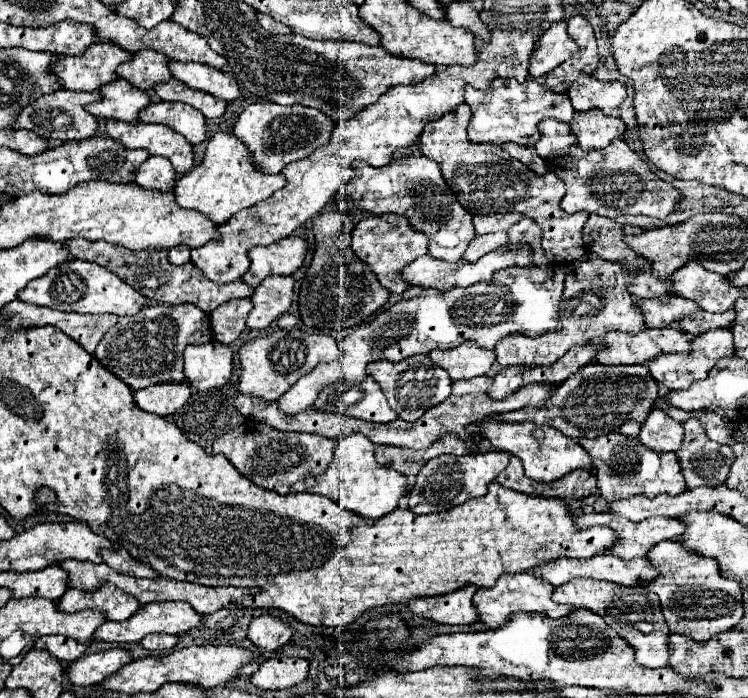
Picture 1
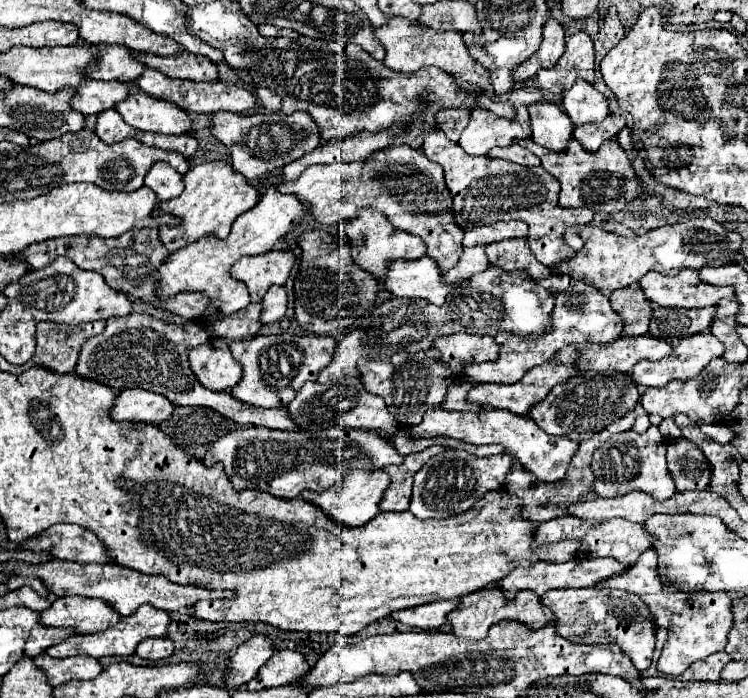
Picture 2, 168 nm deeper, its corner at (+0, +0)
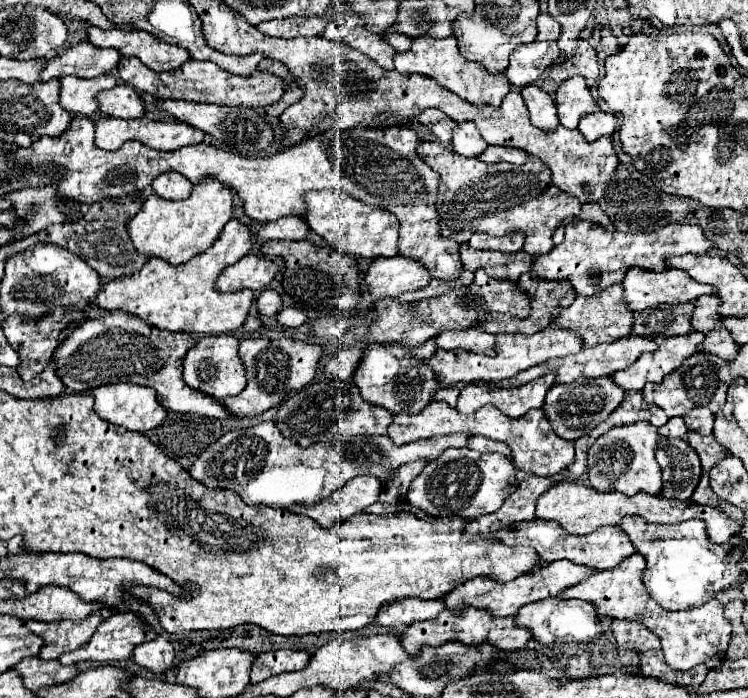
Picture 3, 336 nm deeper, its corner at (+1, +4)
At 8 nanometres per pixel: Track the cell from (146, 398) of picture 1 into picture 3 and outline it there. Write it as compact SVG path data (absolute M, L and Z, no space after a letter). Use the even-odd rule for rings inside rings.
M106 384L106 386L98 386L98 388L90 390L88 394L94 396L94 400L96 400L94 410L102 420L124 426L128 430L148 432L148 430L156 428L166 418L164 406L160 406L160 402L156 402L156 392L152 388L146 388L146 386L138 386L138 384Z

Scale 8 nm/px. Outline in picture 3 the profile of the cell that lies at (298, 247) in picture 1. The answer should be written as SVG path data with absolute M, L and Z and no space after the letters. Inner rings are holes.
M248 254L240 258L236 264L224 268L224 272L216 280L216 288L220 292L242 290L242 288L260 292L272 282L276 274L278 274L278 266L272 260L268 260L266 256Z

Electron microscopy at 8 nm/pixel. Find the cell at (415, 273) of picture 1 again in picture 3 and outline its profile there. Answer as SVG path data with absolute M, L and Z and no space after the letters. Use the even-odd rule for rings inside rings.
M376 258L366 272L366 284L374 298L386 298L416 292L430 284L430 276L414 258Z

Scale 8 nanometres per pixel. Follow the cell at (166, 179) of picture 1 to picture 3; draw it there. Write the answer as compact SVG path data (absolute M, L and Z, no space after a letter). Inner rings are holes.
M168 172L168 174L160 174L154 178L152 190L154 194L166 200L184 200L192 192L192 182L188 182L188 178L184 178L182 174Z

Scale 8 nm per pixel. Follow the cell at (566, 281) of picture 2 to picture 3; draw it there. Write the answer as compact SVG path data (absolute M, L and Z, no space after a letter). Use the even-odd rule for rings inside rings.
M525 273L519 279L519 286L532 298L532 302L530 302L532 312L530 312L528 320L512 320L512 318L504 318L504 316L494 316L494 320L490 320L486 326L482 326L482 330L492 332L492 334L498 334L498 332L534 334L536 330L542 330L544 326L548 326L548 322L552 322L552 318L556 318L556 314L560 314L560 310L564 306L570 306L576 300L576 292L572 290L570 282L544 282L540 278L532 278L528 273Z

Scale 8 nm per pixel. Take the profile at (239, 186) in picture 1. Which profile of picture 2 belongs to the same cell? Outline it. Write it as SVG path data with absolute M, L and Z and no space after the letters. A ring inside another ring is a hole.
M203 162L191 168L191 174L183 176L185 182L185 190L181 196L171 198L171 200L163 200L155 206L155 216L159 214L169 214L181 220L179 226L159 226L159 240L165 244L165 248L171 250L179 250L189 242L197 242L203 236L215 236L215 238L227 238L233 220L251 210L257 200L259 200L259 192L257 188L249 186L247 180L233 170L231 164L225 162Z

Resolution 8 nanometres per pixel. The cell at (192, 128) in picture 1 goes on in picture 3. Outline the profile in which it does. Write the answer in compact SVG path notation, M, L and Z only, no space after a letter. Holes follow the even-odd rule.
M126 84L100 92L98 106L102 114L114 116L114 118L144 118L146 114L146 104L142 96Z

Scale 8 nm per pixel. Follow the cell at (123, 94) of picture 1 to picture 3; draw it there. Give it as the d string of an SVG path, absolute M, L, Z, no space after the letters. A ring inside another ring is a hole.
M112 74L106 76L98 76L98 78L76 78L76 76L64 76L60 78L60 104L64 106L64 110L72 112L72 114L82 114L82 116L90 116L98 110L96 106L96 94L100 90L108 90L112 86L116 86L116 78Z

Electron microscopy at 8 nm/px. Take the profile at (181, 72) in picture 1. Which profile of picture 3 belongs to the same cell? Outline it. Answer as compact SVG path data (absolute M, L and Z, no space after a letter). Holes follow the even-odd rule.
M86 24L86 32L94 46L116 48L122 56L136 56L156 72L176 70L190 60L188 50L182 46L160 42L158 38L152 38L152 34L144 34L144 30L102 30Z

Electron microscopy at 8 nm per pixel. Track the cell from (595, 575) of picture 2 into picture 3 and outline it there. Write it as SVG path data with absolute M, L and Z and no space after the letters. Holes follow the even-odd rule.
M556 560L556 562L550 562L548 566L542 566L536 572L522 574L508 582L496 582L494 578L472 578L472 580L464 582L462 586L458 586L456 590L448 592L444 596L444 600L450 610L462 608L462 606L474 606L474 608L486 608L492 612L492 616L502 618L502 616L516 614L524 604L538 602L538 600L544 600L550 596L558 596L568 586L574 586L576 582L580 582L592 574L596 574L596 570L592 570L588 566L576 566L574 562L568 562L568 560Z

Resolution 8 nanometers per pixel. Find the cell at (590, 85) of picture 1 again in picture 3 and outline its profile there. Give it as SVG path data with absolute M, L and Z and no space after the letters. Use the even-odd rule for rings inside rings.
M572 76L558 86L556 106L558 106L560 124L570 130L578 128L578 120L584 114L598 110L598 102L592 98L590 88L586 86L582 76Z

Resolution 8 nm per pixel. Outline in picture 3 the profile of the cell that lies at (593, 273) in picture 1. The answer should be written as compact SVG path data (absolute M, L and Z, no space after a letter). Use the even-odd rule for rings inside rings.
M552 322L532 334L496 334L496 356L482 356L482 354L472 354L466 350L436 350L434 356L428 360L432 366L436 378L446 384L458 384L458 382L500 382L506 378L516 376L522 370L528 370L530 366L542 364L550 358L560 358L566 354L576 354L580 348L580 338L576 334L568 334L568 330L560 330L560 326L552 326Z

